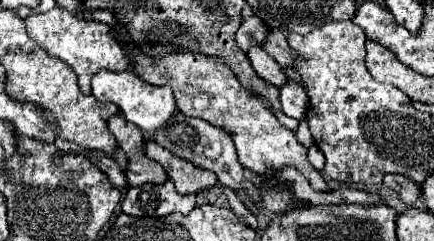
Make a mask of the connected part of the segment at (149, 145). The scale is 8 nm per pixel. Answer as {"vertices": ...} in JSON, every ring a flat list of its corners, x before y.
{"vertices":[[146,140,146,156,164,166,164,170,174,180,176,190,180,194,200,194,218,184,218,178,212,170,194,166,192,162,180,156,174,156,172,152,168,152,166,148,158,146,152,140]]}

